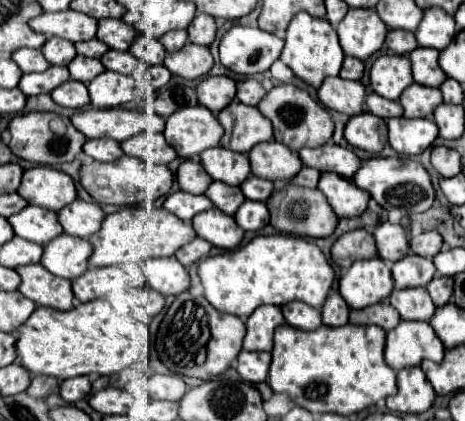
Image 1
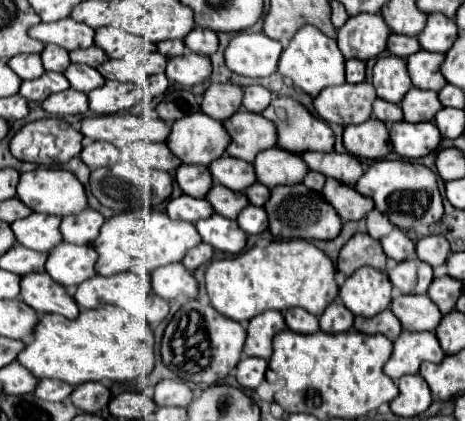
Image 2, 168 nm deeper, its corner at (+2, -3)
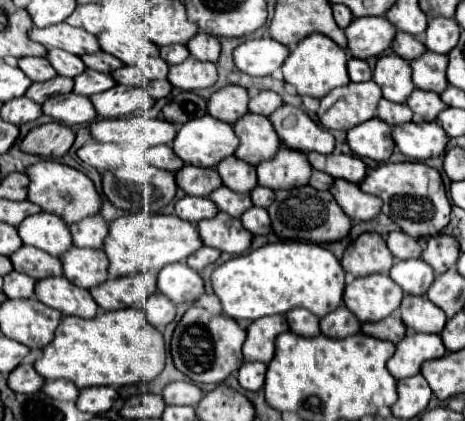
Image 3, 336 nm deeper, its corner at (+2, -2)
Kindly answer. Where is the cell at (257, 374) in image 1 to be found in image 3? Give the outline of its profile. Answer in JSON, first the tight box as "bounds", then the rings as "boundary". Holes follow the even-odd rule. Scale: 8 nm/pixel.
{"bounds":[238,362,266,392],"boundary":[[[244,362],[242,368],[238,370],[240,386],[250,392],[258,392],[264,386],[264,376],[266,376],[266,364],[262,362]]]}

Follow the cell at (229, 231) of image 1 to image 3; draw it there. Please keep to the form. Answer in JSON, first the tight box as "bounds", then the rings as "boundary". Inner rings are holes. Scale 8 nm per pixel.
{"bounds":[198,212,252,254],"boundary":[[[218,212],[210,220],[200,220],[198,232],[206,246],[228,254],[242,254],[252,242],[252,234],[242,226],[242,222],[224,212]]]}

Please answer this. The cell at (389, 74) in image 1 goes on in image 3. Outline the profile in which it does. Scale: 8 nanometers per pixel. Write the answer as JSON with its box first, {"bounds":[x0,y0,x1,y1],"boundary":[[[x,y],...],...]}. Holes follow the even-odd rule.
{"bounds":[374,56,414,102],"boundary":[[[380,56],[374,68],[374,82],[382,88],[382,96],[390,102],[406,102],[414,90],[410,64],[396,56]]]}

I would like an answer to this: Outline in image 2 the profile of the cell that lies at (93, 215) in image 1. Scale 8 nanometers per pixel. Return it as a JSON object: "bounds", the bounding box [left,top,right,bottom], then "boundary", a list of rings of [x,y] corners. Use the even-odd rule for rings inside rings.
{"bounds":[60,207,104,245],"boundary":[[[86,207],[84,211],[80,211],[76,215],[62,217],[60,231],[64,235],[64,241],[68,241],[68,243],[92,245],[94,239],[98,237],[102,223],[104,223],[104,217],[98,211]]]}

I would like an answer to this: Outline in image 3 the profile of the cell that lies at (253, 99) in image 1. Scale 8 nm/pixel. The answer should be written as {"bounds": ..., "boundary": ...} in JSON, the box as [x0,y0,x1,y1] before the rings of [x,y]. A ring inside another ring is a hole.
{"bounds":[248,90,282,116],"boundary":[[[270,90],[258,92],[256,96],[250,98],[250,104],[248,104],[250,112],[262,114],[262,116],[270,116],[280,106],[282,106],[282,98],[276,92],[270,92]]]}

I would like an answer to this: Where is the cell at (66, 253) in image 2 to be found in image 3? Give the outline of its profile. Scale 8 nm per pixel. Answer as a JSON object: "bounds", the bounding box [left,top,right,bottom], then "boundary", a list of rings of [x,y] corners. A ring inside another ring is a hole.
{"bounds":[60,246,108,290],"boundary":[[[72,246],[60,256],[60,260],[64,266],[64,276],[80,288],[90,290],[108,278],[108,258],[104,250]]]}

